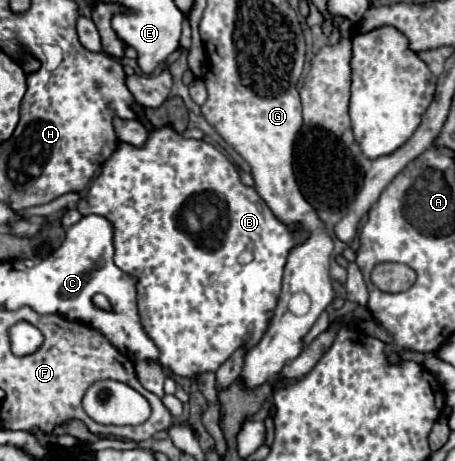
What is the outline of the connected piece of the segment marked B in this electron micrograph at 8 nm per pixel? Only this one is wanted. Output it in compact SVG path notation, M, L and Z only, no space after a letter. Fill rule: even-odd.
M158 128L154 132L150 132L148 142L142 148L130 146L120 142L116 152L110 156L110 160L106 160L102 164L102 172L100 176L96 176L96 180L90 182L88 190L84 192L80 204L78 204L80 214L100 214L104 218L108 218L114 224L114 264L126 272L138 278L138 310L140 310L140 320L142 326L146 330L146 334L156 342L156 346L160 348L160 364L164 368L168 368L172 374L176 376L186 376L186 378L194 378L198 374L204 372L216 372L240 346L248 344L254 346L262 334L268 328L268 322L272 318L272 310L276 308L276 300L280 294L280 282L282 282L282 268L286 264L286 256L290 252L290 248L302 238L302 234L296 234L294 228L284 226L266 206L266 202L258 196L258 192L254 188L248 188L242 184L238 170L234 168L234 164L222 154L218 152L212 144L204 142L204 140L188 140L178 136L178 132L174 132L172 128ZM242 252L252 252L254 258L248 264L240 264L238 256Z

